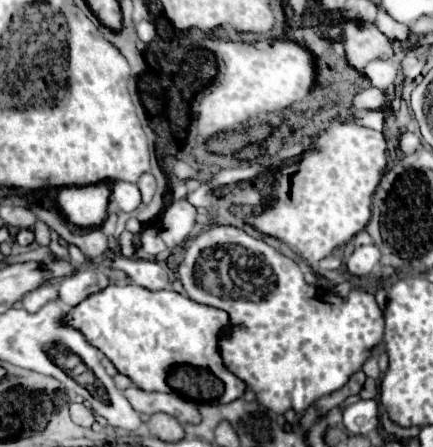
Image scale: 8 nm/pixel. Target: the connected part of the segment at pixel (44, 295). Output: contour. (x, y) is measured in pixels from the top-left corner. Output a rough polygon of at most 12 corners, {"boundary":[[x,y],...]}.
{"boundary":[[46,283],[26,293],[22,305],[36,313],[50,299],[58,299],[56,287]]}

